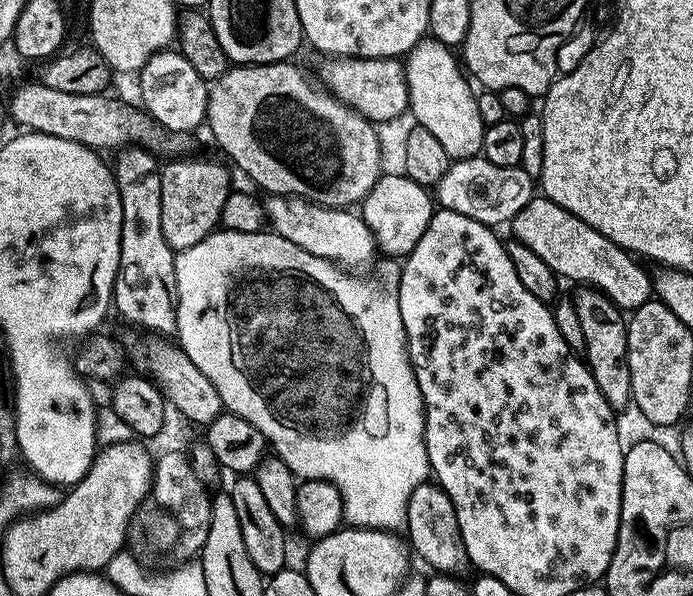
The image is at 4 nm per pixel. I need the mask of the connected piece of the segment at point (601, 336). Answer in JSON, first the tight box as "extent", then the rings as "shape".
{"extent":[574,286,632,410],"shape":[[[592,286],[581,287],[580,293],[574,296],[578,322],[582,322],[582,338],[584,339],[583,349],[588,352],[586,355],[588,369],[592,371],[594,382],[598,382],[598,390],[602,390],[602,398],[613,410],[619,410],[632,402],[632,387],[630,386],[630,366],[628,365],[628,326],[626,316],[621,309],[616,307],[614,301],[604,295],[603,291]]]}

